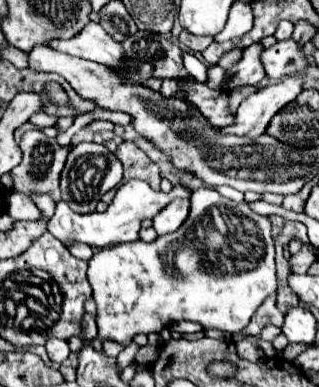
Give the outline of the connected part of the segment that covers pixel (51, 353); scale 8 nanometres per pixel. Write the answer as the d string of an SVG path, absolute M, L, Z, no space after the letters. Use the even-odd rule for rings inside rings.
M52 339L52 341L46 341L46 351L48 351L48 357L56 363L62 363L70 349L68 349L68 343L66 341L60 341L60 339Z

